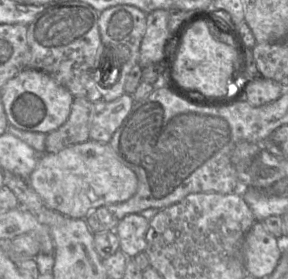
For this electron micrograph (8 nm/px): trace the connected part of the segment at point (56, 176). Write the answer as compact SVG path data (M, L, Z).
M94 140L57 153L41 154L26 181L48 208L73 219L86 219L91 211L102 206L125 202L138 187L136 174L119 159L110 144Z

